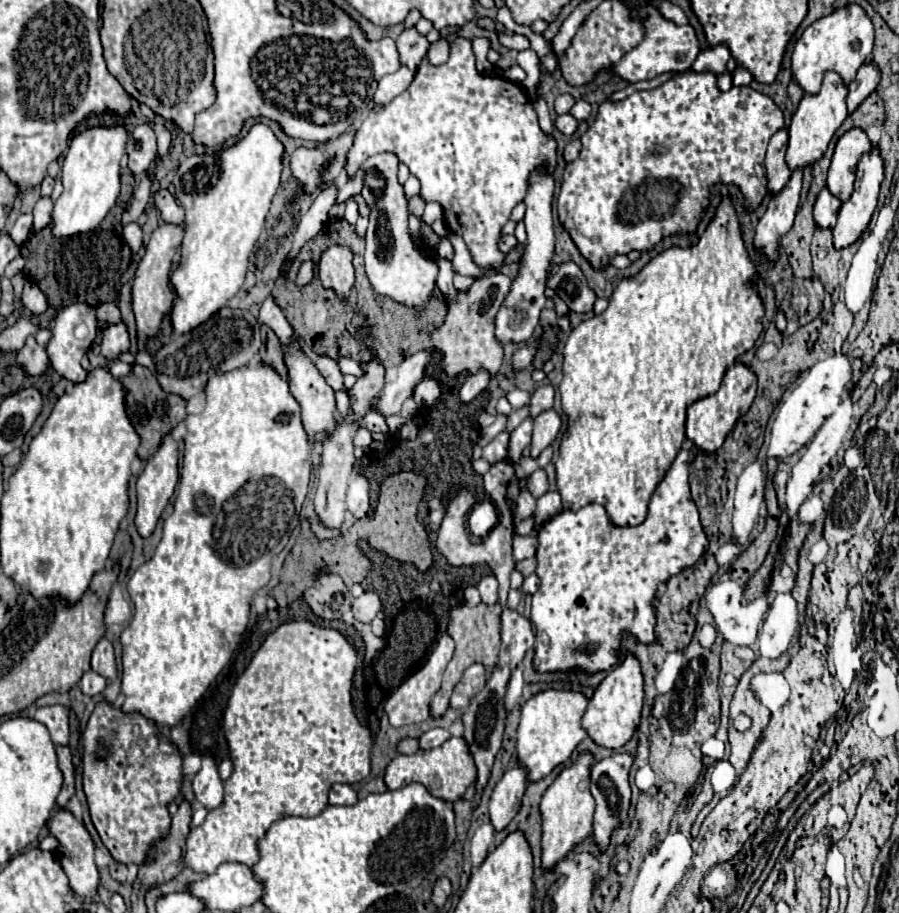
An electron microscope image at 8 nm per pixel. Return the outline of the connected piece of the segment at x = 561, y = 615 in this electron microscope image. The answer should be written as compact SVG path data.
M687 441L655 489L649 501L647 519L639 527L615 527L599 505L587 505L579 511L561 511L541 527L537 535L537 577L541 579L541 585L531 603L531 623L537 639L533 657L535 671L585 671L593 675L619 663L619 643L625 633L645 645L657 641L653 601L659 583L665 583L671 575L695 565L709 545L699 523L697 505L689 493L689 459L691 443Z

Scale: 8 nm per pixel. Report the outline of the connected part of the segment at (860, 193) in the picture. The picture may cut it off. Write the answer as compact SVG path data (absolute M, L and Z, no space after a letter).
M873 147L873 151L863 155L863 159L859 161L855 191L851 199L843 203L837 225L833 227L835 249L845 249L853 245L857 239L861 239L877 207L881 181L883 181L883 159L879 155L879 149Z

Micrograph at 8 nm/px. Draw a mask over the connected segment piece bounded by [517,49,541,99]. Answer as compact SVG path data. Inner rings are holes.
M527 49L527 51L519 51L517 55L517 65L521 69L525 69L527 73L527 79L523 81L523 87L527 89L527 93L531 95L531 99L535 97L535 83L539 81L539 75L541 75L541 69L539 69L539 57L533 49Z

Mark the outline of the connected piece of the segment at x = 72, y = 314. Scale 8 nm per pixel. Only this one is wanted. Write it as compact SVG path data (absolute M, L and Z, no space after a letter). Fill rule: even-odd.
M73 303L71 307L65 307L55 323L53 323L53 339L47 345L47 355L51 359L51 367L67 381L71 383L81 383L87 379L87 371L81 367L81 357L87 353L87 349L91 347L91 343L97 337L97 317L95 317L95 309L87 307L83 303ZM83 323L83 337L77 335L77 327Z

